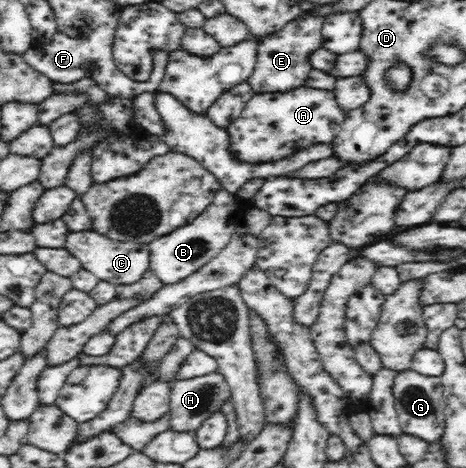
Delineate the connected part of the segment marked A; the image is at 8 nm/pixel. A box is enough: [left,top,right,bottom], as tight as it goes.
[227,85,345,164]

